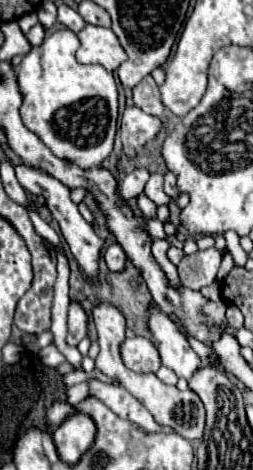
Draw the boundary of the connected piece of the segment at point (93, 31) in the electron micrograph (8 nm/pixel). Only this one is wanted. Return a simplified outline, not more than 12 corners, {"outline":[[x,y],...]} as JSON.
{"outline":[[86,23],[76,59],[116,71],[124,49],[112,29]]}

